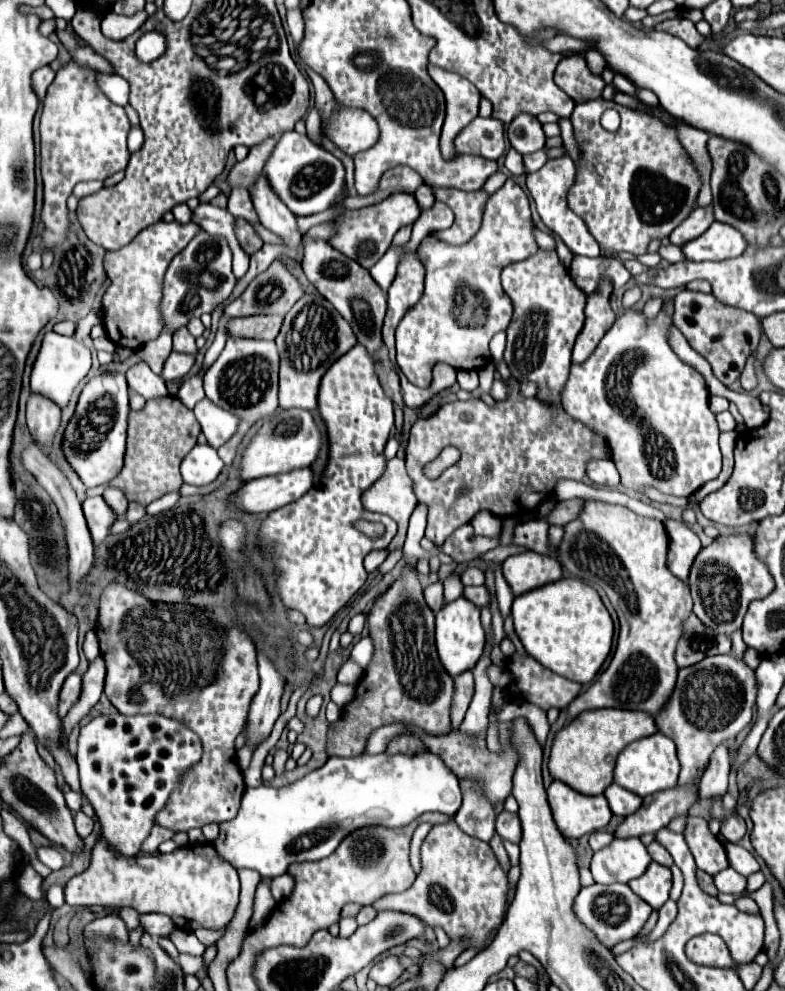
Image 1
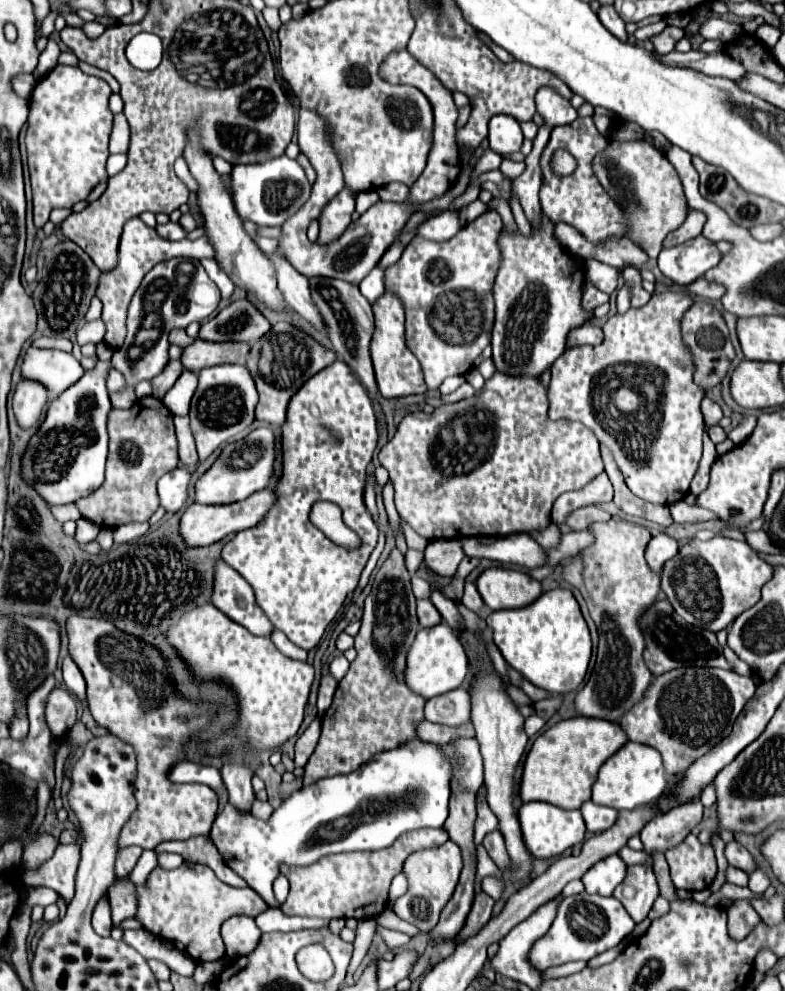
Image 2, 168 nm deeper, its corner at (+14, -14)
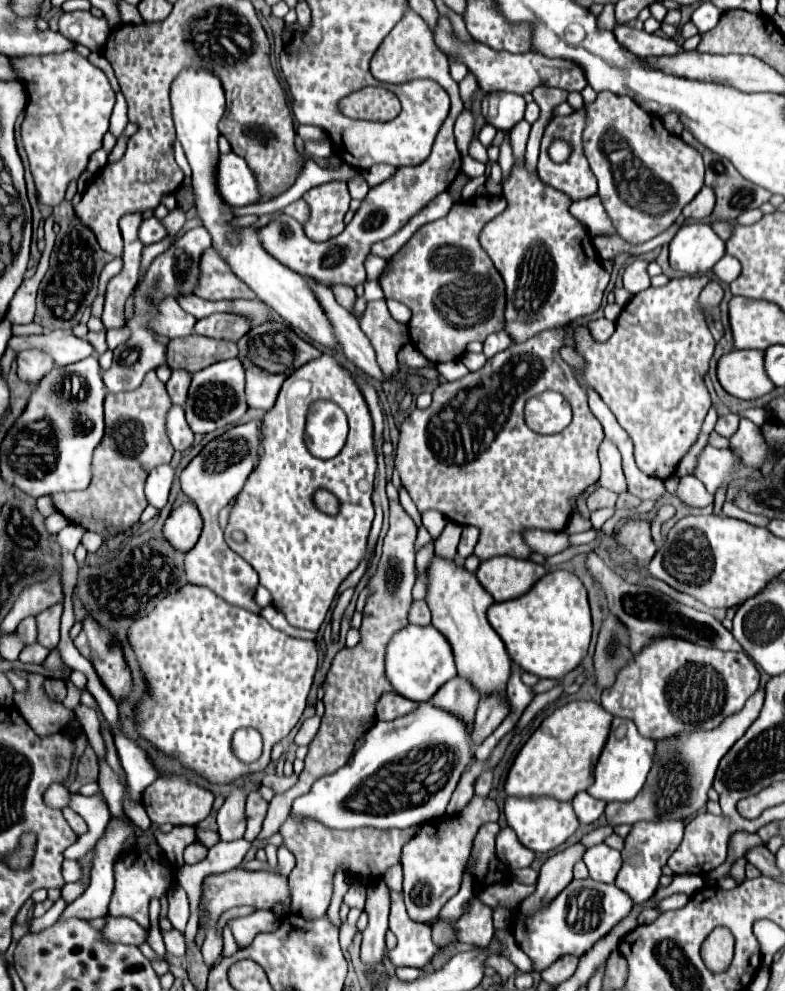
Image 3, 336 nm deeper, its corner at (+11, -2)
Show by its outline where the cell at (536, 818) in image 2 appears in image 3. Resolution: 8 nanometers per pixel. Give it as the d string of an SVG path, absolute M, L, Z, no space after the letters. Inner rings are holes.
M506 797L504 815L506 815L508 827L516 833L520 843L536 853L548 853L548 851L556 849L578 829L578 819L574 815L572 805L556 801L552 797L540 797L540 799Z

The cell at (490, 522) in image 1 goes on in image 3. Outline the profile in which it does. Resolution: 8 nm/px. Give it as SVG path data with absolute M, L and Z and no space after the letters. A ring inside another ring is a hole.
M538 529L526 531L524 539L536 553L542 553L546 557L556 555L556 553L560 553L560 547L570 545L566 533L548 533L548 531L538 531Z

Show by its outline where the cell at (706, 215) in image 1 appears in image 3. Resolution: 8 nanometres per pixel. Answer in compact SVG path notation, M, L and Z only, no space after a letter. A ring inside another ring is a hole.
M702 187L700 189L700 193L684 207L684 217L688 219L688 217L692 217L692 219L702 219L702 217L708 217L710 213L712 213L712 209L714 209L714 191L710 189L710 187Z

